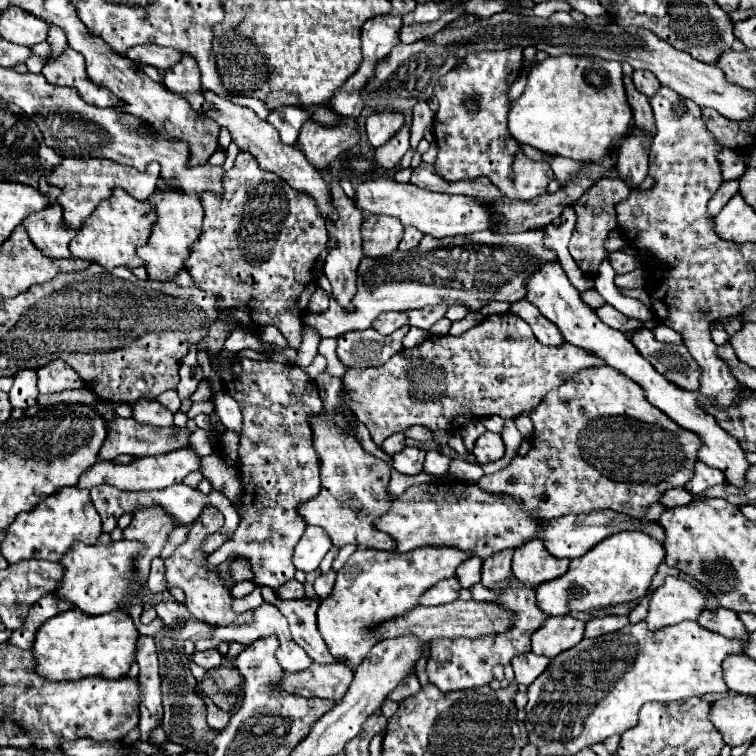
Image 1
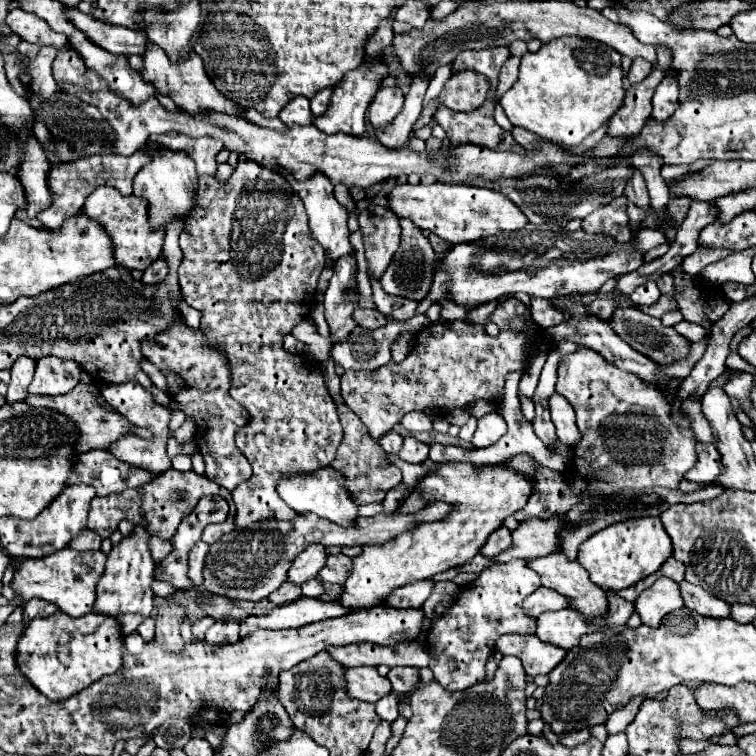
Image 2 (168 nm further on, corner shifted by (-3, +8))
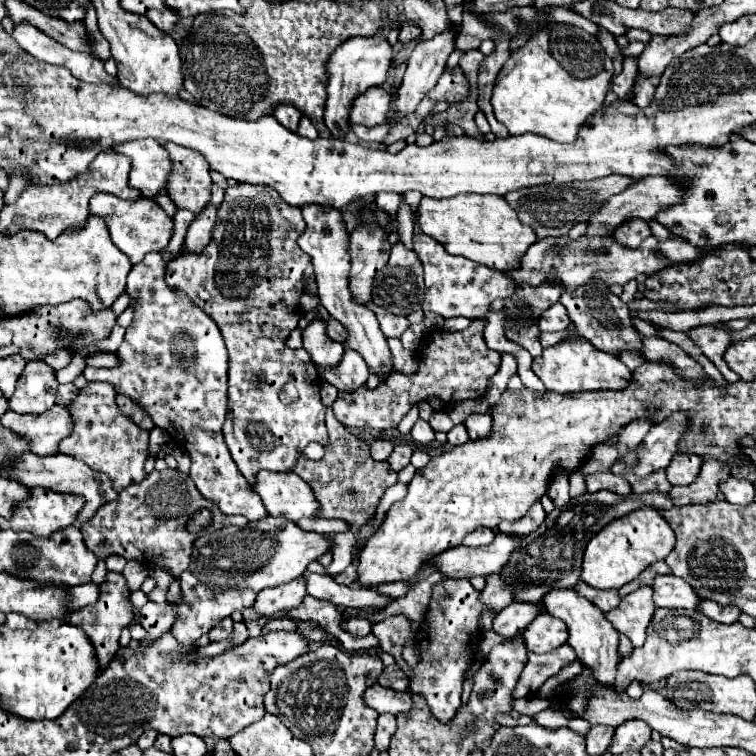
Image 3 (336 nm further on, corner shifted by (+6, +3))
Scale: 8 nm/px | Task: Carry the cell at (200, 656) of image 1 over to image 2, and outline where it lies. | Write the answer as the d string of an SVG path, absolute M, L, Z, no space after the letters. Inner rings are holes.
M215 622L207 634L205 644L235 644L239 640L239 624L237 622Z

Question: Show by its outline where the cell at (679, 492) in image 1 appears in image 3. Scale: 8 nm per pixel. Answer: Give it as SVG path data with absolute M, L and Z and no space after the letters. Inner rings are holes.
M733 457L730 464L718 463L714 459L704 459L700 475L694 479L694 483L686 487L672 487L670 489L670 499L676 507L688 505L688 503L700 503L708 505L714 501L722 501L724 493L720 491L720 483L726 481L730 475L730 467L738 462L742 457Z

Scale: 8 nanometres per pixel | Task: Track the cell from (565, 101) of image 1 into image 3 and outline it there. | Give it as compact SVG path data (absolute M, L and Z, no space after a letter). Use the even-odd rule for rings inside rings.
M552 21L510 53L496 77L490 103L510 135L536 133L558 143L572 143L586 119L602 109L612 75L612 59L596 37L570 23Z

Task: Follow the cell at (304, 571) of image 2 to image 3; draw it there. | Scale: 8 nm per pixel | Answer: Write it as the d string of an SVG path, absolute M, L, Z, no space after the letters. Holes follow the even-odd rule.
M302 577L278 585L274 589L264 589L254 601L254 611L258 617L274 617L280 611L290 611L298 607L306 595L306 581Z

